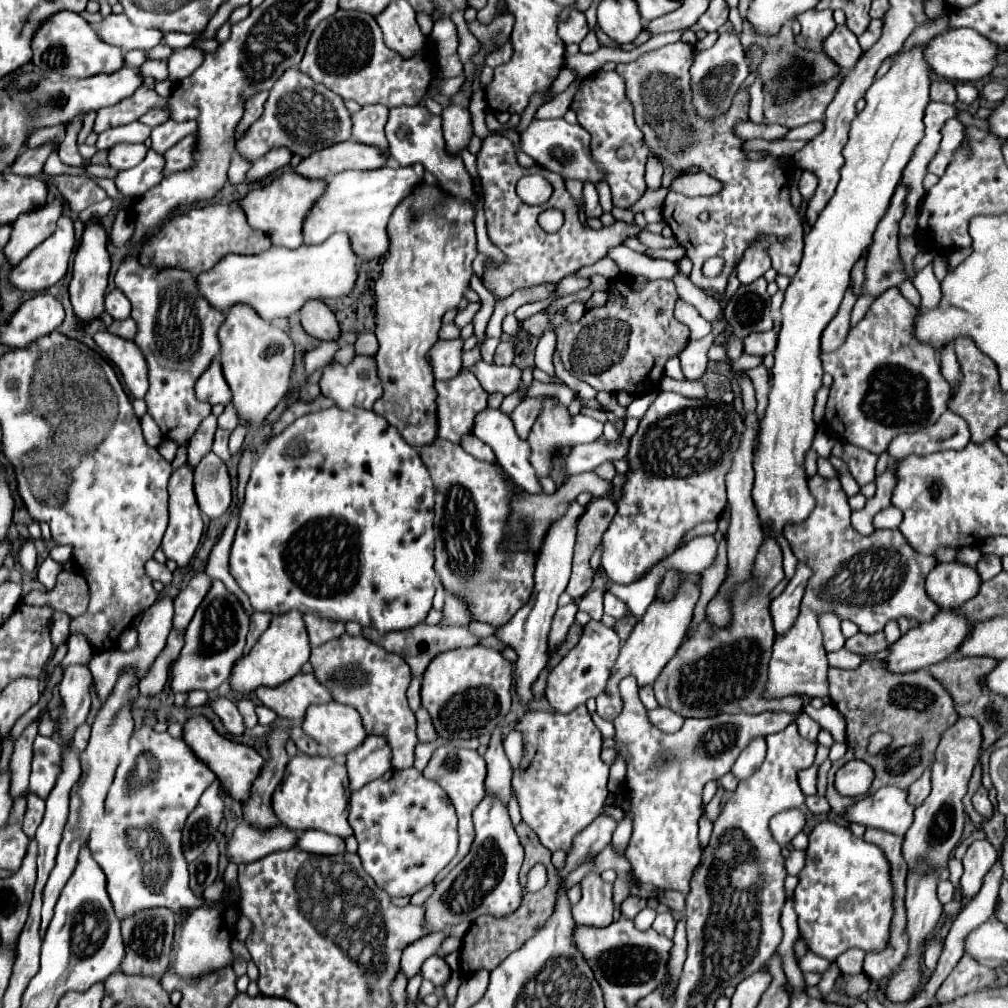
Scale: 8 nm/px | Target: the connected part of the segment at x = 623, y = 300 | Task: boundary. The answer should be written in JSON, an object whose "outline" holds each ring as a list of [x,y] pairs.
{"outline":[[[614,278],[608,280],[608,292],[610,300],[586,310],[578,322],[568,322],[564,310],[558,310],[554,316],[542,310],[520,324],[536,338],[542,338],[542,334],[552,328],[558,338],[556,348],[564,368],[596,390],[652,392],[664,376],[666,360],[678,356],[678,350],[690,338],[690,330],[674,318],[676,286],[670,280],[650,280],[640,290],[634,290],[630,278]]]}

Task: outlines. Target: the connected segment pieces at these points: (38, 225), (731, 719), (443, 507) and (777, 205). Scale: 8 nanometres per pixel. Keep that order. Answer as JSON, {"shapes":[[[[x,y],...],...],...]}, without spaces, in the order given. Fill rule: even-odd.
{"shapes":[[[[52,198],[46,202],[46,206],[30,214],[22,214],[22,218],[12,224],[12,236],[4,246],[4,256],[10,266],[24,260],[38,246],[38,242],[56,230],[56,220],[62,216],[62,208],[62,200]]],[[[624,678],[620,682],[620,694],[624,710],[614,720],[614,740],[618,754],[626,762],[626,790],[630,796],[630,812],[634,816],[634,830],[626,850],[632,876],[636,882],[652,884],[658,890],[678,890],[688,894],[692,872],[702,856],[698,820],[704,812],[704,784],[728,774],[750,740],[784,730],[796,720],[796,714],[762,712],[758,716],[718,714],[702,720],[686,718],[678,732],[666,734],[650,724],[648,712],[638,698],[634,678]]],[[[436,438],[428,446],[420,446],[422,450],[422,462],[426,464],[430,478],[434,482],[436,490],[436,572],[442,584],[446,586],[446,592],[456,592],[458,596],[466,598],[470,602],[470,608],[474,612],[474,618],[480,622],[490,622],[494,626],[504,626],[516,610],[520,610],[532,594],[534,588],[534,564],[536,558],[532,552],[516,552],[508,554],[504,548],[500,548],[502,530],[506,526],[506,518],[510,514],[510,496],[512,486],[508,476],[492,464],[478,462],[474,456],[466,454],[460,444],[446,442],[442,438]]],[[[674,42],[654,52],[642,54],[630,64],[618,64],[616,72],[626,80],[626,94],[636,106],[636,122],[644,132],[646,144],[652,154],[668,160],[674,170],[686,170],[690,166],[700,166],[714,178],[724,180],[724,190],[716,196],[686,198],[680,193],[669,192],[662,206],[662,220],[672,228],[674,236],[688,250],[688,258],[694,262],[690,280],[700,288],[712,288],[724,292],[728,276],[734,262],[742,258],[746,246],[754,242],[760,234],[776,234],[778,242],[770,248],[772,268],[778,274],[792,278],[802,260],[804,228],[800,210],[790,202],[788,190],[788,170],[778,168],[772,154],[762,160],[748,160],[746,152],[740,148],[742,140],[734,136],[732,128],[738,120],[748,120],[748,94],[738,92],[728,114],[714,122],[702,122],[694,108],[690,106],[690,66],[696,54],[694,46],[684,42]],[[702,210],[710,212],[710,220],[704,224],[698,220]],[[720,256],[724,260],[722,282],[702,274],[702,266],[708,258]]]]}

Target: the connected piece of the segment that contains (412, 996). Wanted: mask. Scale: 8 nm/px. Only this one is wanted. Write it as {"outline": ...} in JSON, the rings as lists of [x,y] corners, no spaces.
{"outline":[[[419,972],[416,976],[412,977],[408,981],[406,993],[409,1002],[416,1003],[418,1001],[418,994],[422,980],[423,980],[422,973]]]}

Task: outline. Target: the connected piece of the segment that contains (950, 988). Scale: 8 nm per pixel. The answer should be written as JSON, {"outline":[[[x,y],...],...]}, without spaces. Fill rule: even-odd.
{"outline":[[[964,954],[962,960],[954,966],[950,976],[936,992],[936,1004],[946,1004],[956,1000],[958,996],[974,994],[978,990],[986,990],[996,982],[996,970],[978,964],[970,954]]]}

